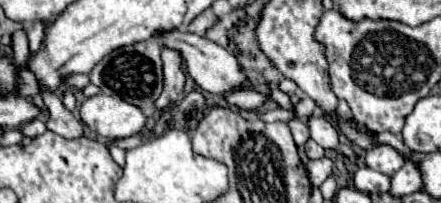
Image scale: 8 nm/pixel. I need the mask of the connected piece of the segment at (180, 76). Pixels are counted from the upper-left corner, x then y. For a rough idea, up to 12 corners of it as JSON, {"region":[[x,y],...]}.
{"region":[[161,48],[165,86],[155,102],[169,108],[183,96],[185,74],[177,50]]}

